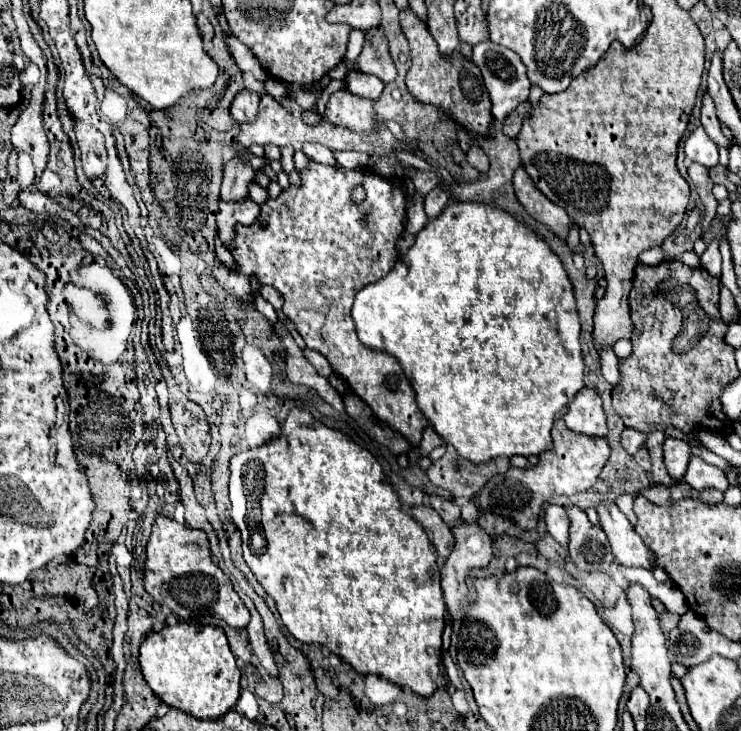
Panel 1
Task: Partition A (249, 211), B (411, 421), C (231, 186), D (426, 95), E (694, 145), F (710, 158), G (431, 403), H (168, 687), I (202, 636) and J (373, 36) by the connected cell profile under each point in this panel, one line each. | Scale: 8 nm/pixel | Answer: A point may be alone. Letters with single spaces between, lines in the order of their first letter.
A
B
C
D
E F
G
H I
J

